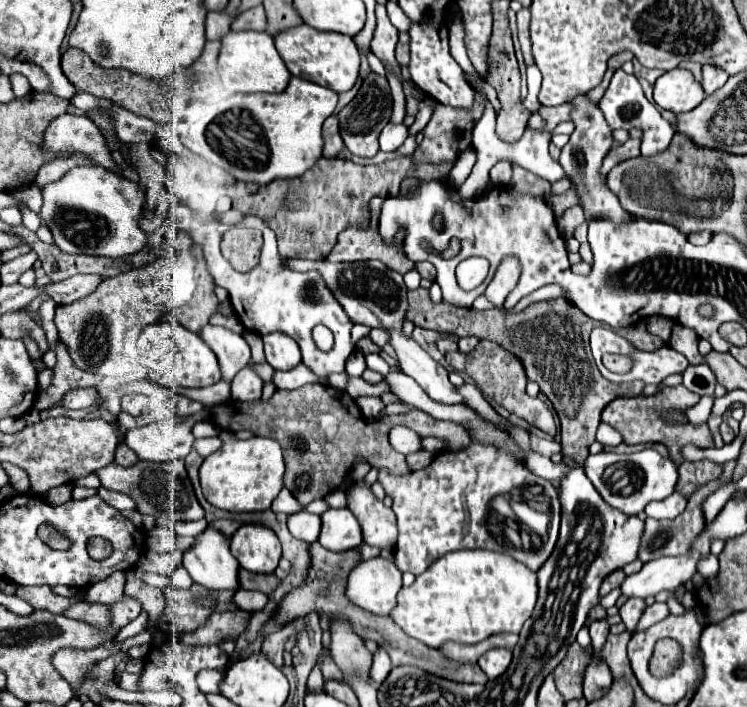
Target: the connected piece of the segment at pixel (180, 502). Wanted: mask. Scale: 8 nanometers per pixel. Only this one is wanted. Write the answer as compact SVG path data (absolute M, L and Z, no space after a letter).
M183 460L167 462L167 464L137 462L135 466L129 466L129 468L117 466L113 462L113 464L105 466L103 470L97 470L95 474L99 476L103 488L131 496L137 502L137 510L141 514L149 514L159 520L171 520L171 522L189 522L189 520L203 518L203 508L195 498L195 492L193 492L189 476L185 472Z

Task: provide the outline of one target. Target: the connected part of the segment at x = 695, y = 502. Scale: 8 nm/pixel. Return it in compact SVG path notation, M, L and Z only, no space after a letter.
M715 480L703 488L699 488L691 498L689 498L689 504L687 504L687 510L685 514L677 516L675 520L653 520L653 518L647 518L645 520L645 530L641 534L641 546L639 546L639 560L641 562L649 562L649 560L655 560L655 558L661 558L661 556L681 556L685 552L689 552L691 548L691 542L697 538L697 534L703 530L703 512L701 512L701 502L719 488L721 484Z

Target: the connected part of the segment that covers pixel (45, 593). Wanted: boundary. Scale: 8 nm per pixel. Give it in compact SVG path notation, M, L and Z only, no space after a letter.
M19 586L15 594L23 600L27 600L37 610L49 610L53 614L61 614L71 604L84 600L86 591L79 590L79 594L75 598L63 598L63 596L55 594L49 586Z

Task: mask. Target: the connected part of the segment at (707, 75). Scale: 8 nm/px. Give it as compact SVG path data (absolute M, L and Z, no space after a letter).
M703 66L703 80L701 86L705 90L705 94L713 94L715 90L719 90L725 82L727 82L729 74L725 74L723 70L717 70L715 66Z

